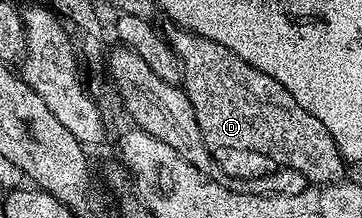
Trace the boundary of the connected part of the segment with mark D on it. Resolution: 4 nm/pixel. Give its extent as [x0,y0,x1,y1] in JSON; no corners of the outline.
[165,23,345,185]

